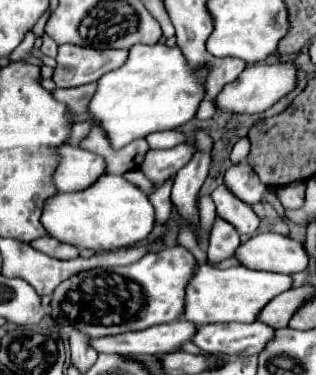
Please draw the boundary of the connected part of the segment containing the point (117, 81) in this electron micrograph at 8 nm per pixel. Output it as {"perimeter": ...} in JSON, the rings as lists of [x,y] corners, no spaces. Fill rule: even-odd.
{"perimeter":[[[136,44],[130,48],[126,64],[104,74],[88,106],[92,122],[104,128],[114,148],[122,148],[150,132],[174,130],[194,118],[198,104],[204,100],[204,82],[208,66],[190,66],[178,46]]]}

